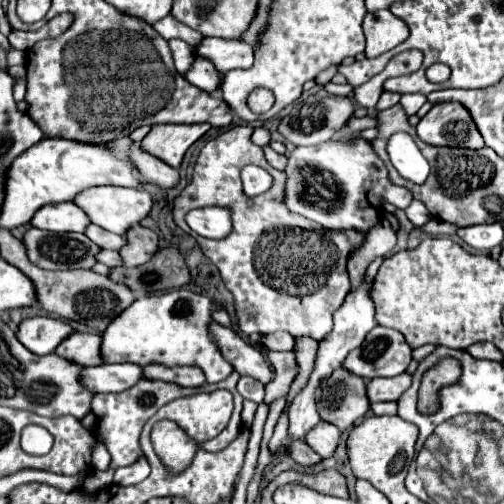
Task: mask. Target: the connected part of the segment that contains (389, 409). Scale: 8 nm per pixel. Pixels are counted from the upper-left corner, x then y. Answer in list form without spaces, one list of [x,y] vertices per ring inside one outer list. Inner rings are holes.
[[[377,402],[377,404],[371,404],[371,410],[375,416],[395,416],[397,404],[395,402]]]

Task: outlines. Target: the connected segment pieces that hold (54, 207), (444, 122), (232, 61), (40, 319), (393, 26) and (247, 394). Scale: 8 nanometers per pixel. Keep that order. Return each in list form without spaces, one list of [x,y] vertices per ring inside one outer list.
[[[73,202],[47,204],[31,218],[31,226],[51,232],[85,232],[89,224],[91,220],[87,214],[83,214],[83,210],[79,210]]]
[[[457,102],[435,104],[417,124],[417,136],[431,146],[485,146],[475,122],[471,120],[471,114]]]
[[[203,38],[203,42],[197,46],[195,52],[211,60],[221,74],[225,74],[225,70],[231,70],[231,68],[251,68],[253,66],[253,48],[241,40]]]
[[[35,316],[35,318],[27,318],[19,324],[17,330],[17,340],[31,350],[33,354],[51,354],[55,350],[55,346],[67,338],[67,334],[71,334],[73,328],[67,326],[61,320],[49,318],[49,316]]]
[[[389,9],[367,12],[365,20],[363,20],[363,32],[367,38],[365,56],[385,54],[407,38],[405,22],[399,20],[397,16],[393,16]]]
[[[243,376],[239,382],[237,382],[237,390],[243,398],[249,398],[253,402],[261,402],[263,396],[265,396],[265,386],[259,382],[259,380],[253,380],[249,376]]]

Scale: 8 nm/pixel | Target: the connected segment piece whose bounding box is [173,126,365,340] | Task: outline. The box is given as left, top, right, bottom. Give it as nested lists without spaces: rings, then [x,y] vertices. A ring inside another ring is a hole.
[[[233,126],[227,132],[219,134],[217,138],[209,140],[205,148],[201,150],[195,168],[193,168],[193,180],[191,186],[187,184],[183,192],[173,202],[173,220],[175,224],[189,234],[189,226],[185,222],[185,214],[193,208],[203,206],[223,206],[231,210],[233,218],[233,230],[229,236],[221,240],[209,240],[203,236],[193,234],[197,244],[201,246],[203,254],[219,268],[221,278],[227,286],[227,290],[233,294],[235,302],[235,314],[237,314],[237,326],[243,336],[249,334],[275,334],[275,332],[289,332],[291,336],[311,336],[315,340],[321,340],[333,326],[333,312],[343,304],[347,292],[349,292],[349,276],[347,276],[347,258],[355,246],[359,246],[365,236],[357,230],[327,230],[319,226],[313,220],[307,220],[305,216],[293,214],[285,202],[285,182],[287,174],[279,172],[269,166],[269,162],[263,156],[263,150],[251,142],[251,126]],[[247,164],[255,164],[261,168],[267,168],[273,176],[273,186],[267,190],[267,194],[249,198],[243,194],[241,186],[241,168]]]

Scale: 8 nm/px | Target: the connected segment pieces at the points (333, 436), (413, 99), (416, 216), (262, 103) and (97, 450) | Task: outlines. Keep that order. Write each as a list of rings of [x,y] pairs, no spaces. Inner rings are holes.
[[[319,422],[315,424],[309,432],[307,432],[307,438],[305,442],[323,458],[329,458],[333,456],[335,448],[337,448],[337,440],[339,440],[339,430],[335,426],[331,426],[329,422]]]
[[[405,94],[401,96],[401,106],[405,110],[407,116],[413,116],[417,114],[417,110],[427,102],[427,98],[423,94]]]
[[[413,200],[413,202],[405,208],[405,212],[407,212],[407,218],[417,227],[425,225],[432,218],[429,210],[425,208],[425,204],[419,202],[419,200]]]
[[[257,88],[248,97],[248,106],[251,111],[261,114],[261,112],[267,112],[269,108],[273,106],[275,102],[274,94],[265,90],[265,88]]]
[[[95,442],[93,448],[91,448],[91,462],[93,462],[93,468],[97,468],[97,470],[107,470],[109,460],[111,460],[111,456],[107,454],[107,448],[105,448],[101,442]]]

